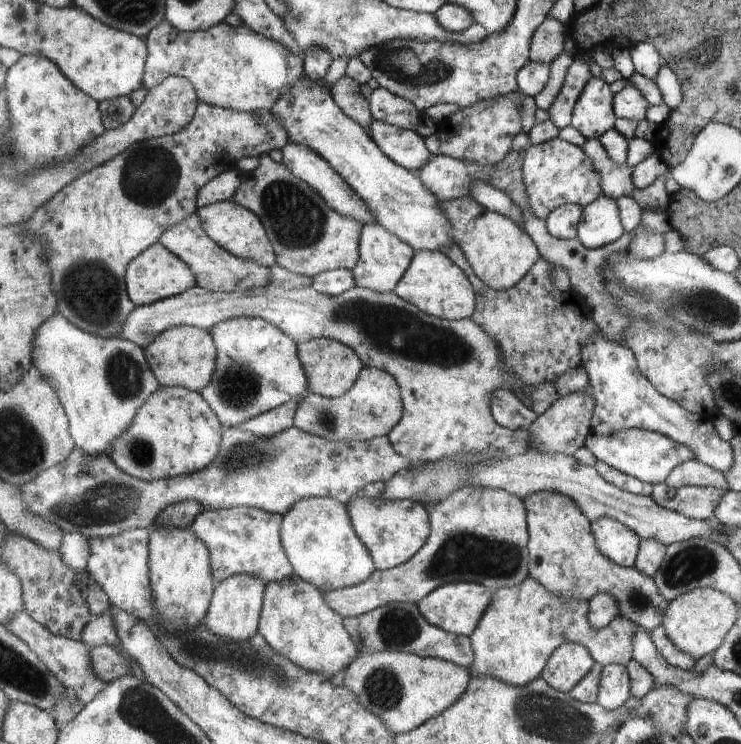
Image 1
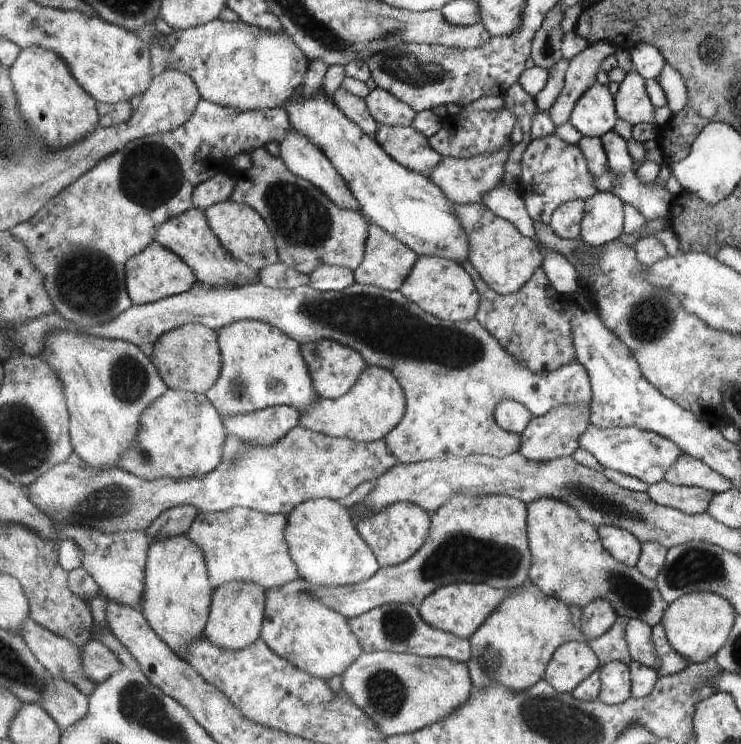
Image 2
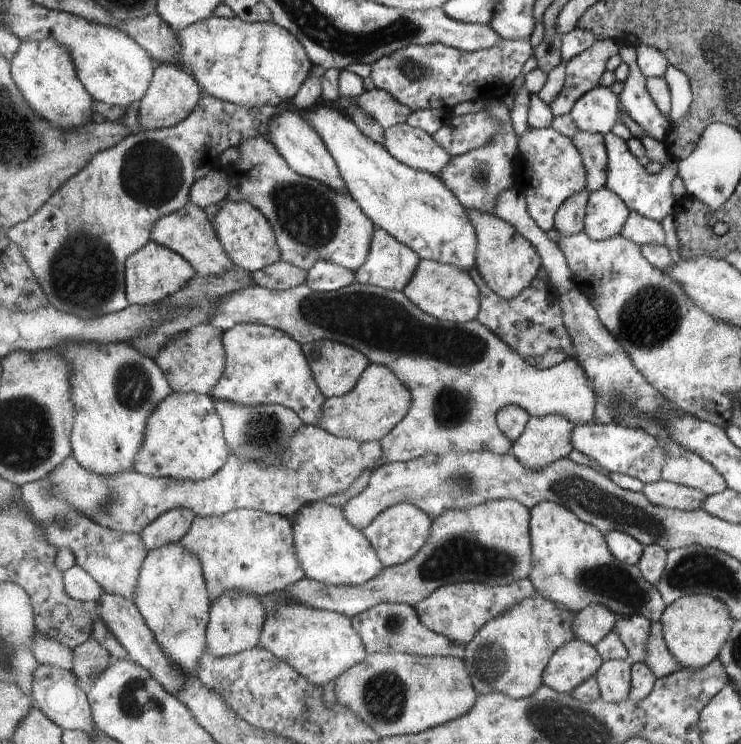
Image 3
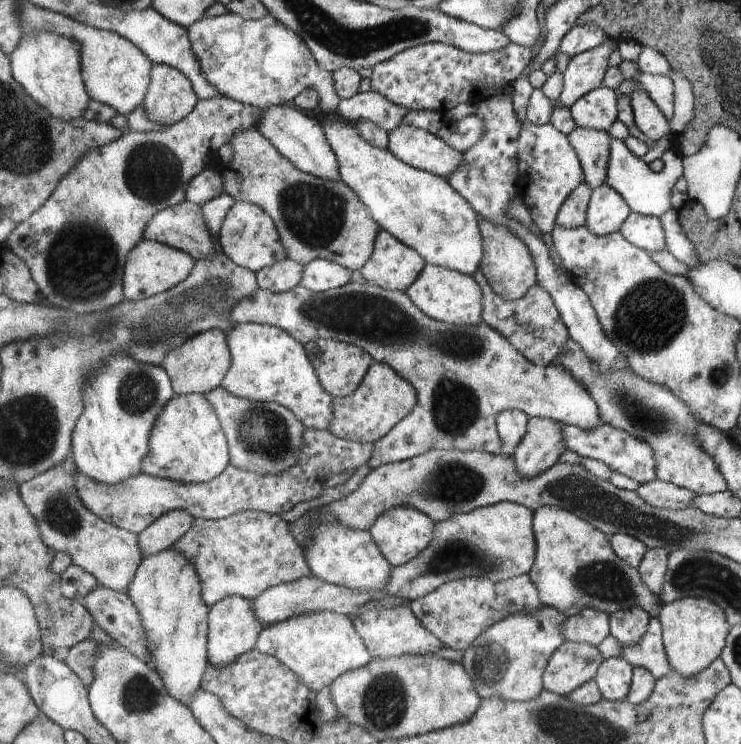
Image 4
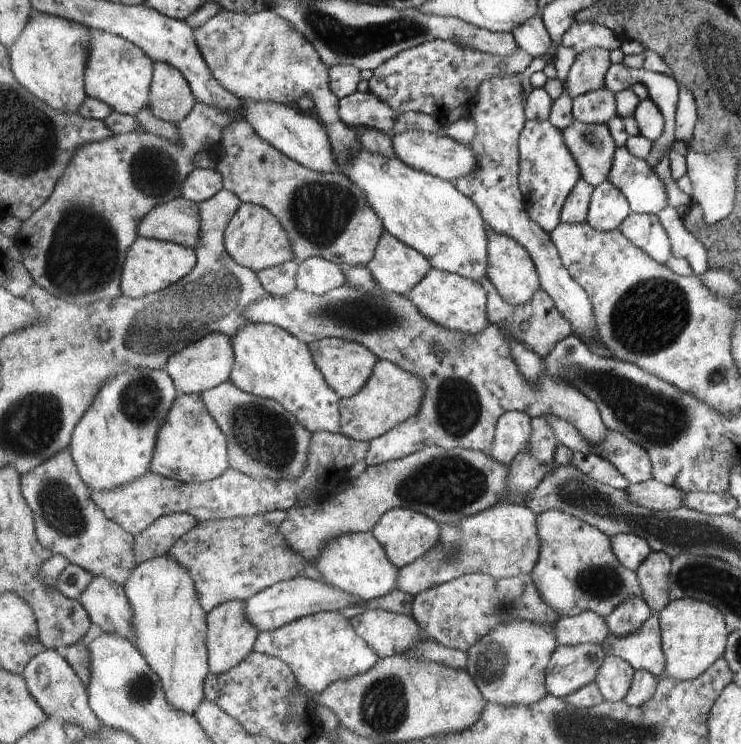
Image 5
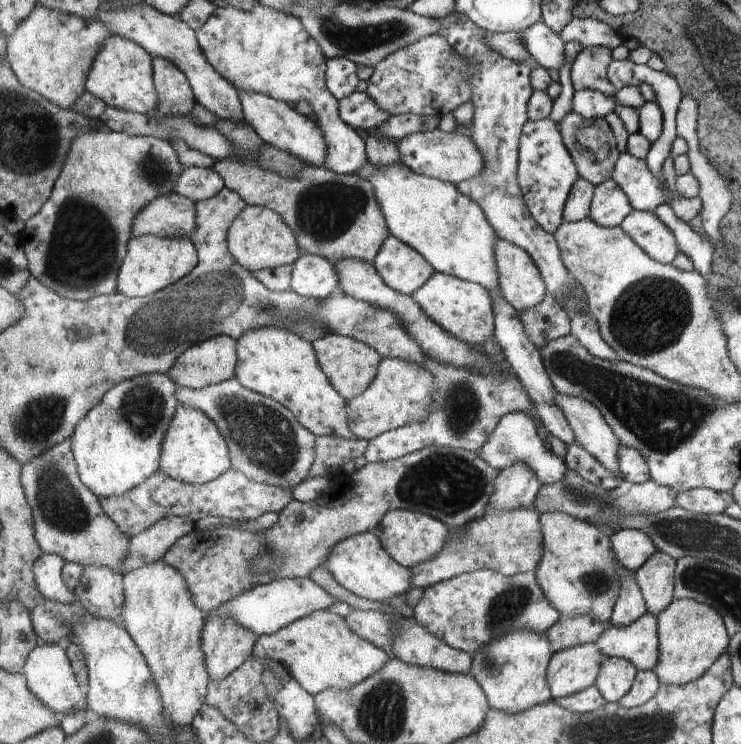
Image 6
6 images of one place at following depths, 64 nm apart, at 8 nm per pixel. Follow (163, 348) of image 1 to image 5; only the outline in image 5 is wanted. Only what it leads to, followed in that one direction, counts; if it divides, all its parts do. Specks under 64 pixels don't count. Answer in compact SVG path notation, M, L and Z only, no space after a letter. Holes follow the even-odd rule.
M214 332L173 355L164 369L171 375L179 394L201 394L229 381L235 361L232 338L222 332Z

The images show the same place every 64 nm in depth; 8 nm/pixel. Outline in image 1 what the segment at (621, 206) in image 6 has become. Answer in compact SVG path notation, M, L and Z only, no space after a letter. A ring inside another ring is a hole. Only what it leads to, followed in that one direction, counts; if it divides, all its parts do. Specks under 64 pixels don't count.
M599 196L585 207L583 222L579 226L578 240L591 249L603 248L617 242L623 233L621 212L617 199Z

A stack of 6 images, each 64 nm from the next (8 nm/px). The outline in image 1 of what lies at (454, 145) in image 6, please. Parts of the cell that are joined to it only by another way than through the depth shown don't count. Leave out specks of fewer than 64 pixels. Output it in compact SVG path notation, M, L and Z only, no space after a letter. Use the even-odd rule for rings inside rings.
M373 117L371 128L365 129L380 146L385 156L410 171L419 170L435 155L428 149L425 139L412 130L383 122Z

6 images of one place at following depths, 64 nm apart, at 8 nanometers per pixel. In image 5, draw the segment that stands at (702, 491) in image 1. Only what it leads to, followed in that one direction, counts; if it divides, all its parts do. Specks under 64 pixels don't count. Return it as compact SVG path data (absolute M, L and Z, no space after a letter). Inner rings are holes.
M653 478L642 483L630 484L624 491L632 503L652 511L670 511L681 507L685 494L682 490Z

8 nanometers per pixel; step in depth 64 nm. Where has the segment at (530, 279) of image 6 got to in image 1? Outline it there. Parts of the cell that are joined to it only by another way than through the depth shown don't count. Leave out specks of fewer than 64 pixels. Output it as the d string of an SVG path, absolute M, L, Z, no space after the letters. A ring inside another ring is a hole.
M471 195L441 201L440 208L450 219L454 242L465 253L477 276L495 290L504 291L517 285L541 258L537 244L512 218L487 210Z

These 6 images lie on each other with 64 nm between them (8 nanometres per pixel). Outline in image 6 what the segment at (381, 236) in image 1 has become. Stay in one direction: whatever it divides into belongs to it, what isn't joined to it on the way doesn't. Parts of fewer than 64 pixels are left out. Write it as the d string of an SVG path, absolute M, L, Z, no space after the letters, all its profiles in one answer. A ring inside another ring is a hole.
M389 235L372 262L393 290L412 296L436 273L418 250L395 235Z

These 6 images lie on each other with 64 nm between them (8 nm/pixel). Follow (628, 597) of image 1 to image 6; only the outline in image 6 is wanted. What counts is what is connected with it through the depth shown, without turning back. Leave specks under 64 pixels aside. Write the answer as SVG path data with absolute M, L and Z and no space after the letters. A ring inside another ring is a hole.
M541 513L544 557L535 572L548 601L562 616L591 615L609 624L622 589L620 564L612 547L611 534L601 527L570 514Z

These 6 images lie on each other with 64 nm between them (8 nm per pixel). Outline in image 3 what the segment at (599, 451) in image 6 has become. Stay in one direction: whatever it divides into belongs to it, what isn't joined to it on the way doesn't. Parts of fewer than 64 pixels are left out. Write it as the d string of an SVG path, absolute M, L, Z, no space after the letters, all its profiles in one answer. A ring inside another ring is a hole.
M355 282L342 290L318 292L307 285L285 291L270 290L258 285L245 290L213 298L217 310L209 325L223 331L243 323L265 324L283 330L302 346L317 340L336 341L363 352L372 364L387 366L411 390L413 404L407 417L381 440L381 450L386 463L412 462L417 458L435 454L463 454L463 452L489 451L503 456L510 454L513 442L497 426L497 412L505 406L519 406L530 417L561 416L578 425L593 424L597 410L597 398L590 379L583 368L568 359L561 365L539 369L517 354L507 342L487 326L478 322L455 324L440 321L426 314L402 291Z

